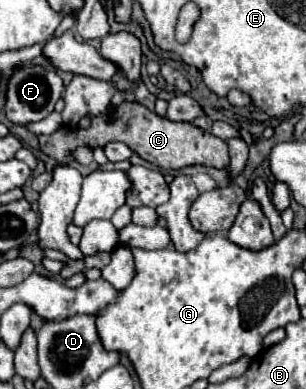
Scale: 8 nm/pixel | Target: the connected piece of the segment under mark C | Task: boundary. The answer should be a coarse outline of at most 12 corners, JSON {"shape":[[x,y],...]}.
{"shape":[[137,101],[39,135],[71,163],[81,145],[125,143],[161,169],[229,167],[223,139]]}

